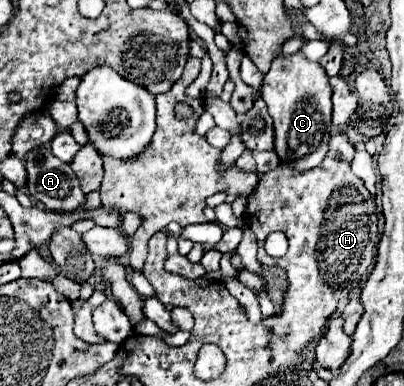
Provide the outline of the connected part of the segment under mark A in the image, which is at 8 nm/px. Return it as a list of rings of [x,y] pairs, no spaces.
[[[37,148],[31,150],[25,156],[25,168],[27,168],[27,182],[25,188],[27,192],[39,200],[41,204],[45,204],[45,208],[49,210],[57,210],[57,212],[73,212],[79,210],[79,204],[85,200],[85,194],[81,192],[81,186],[77,182],[77,176],[73,174],[71,166],[57,160],[51,150],[47,148]]]

